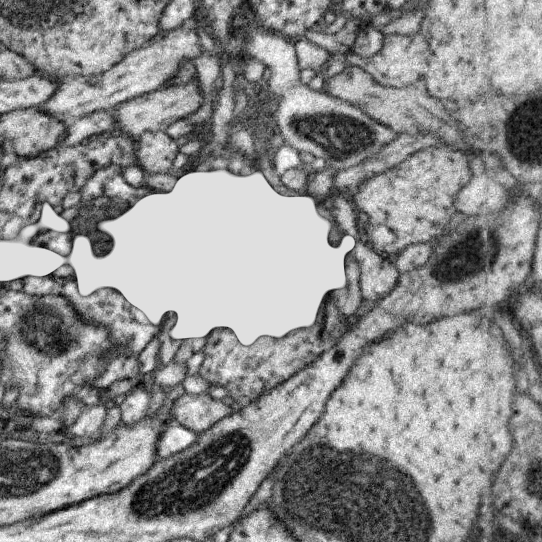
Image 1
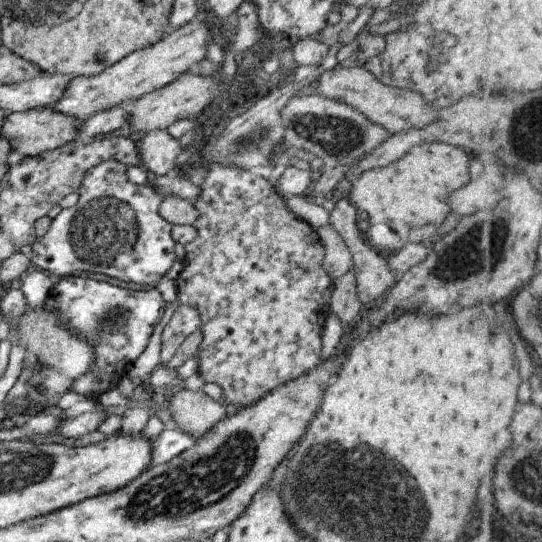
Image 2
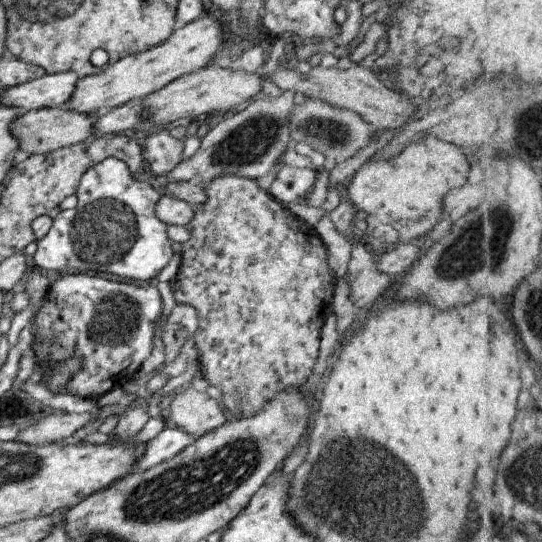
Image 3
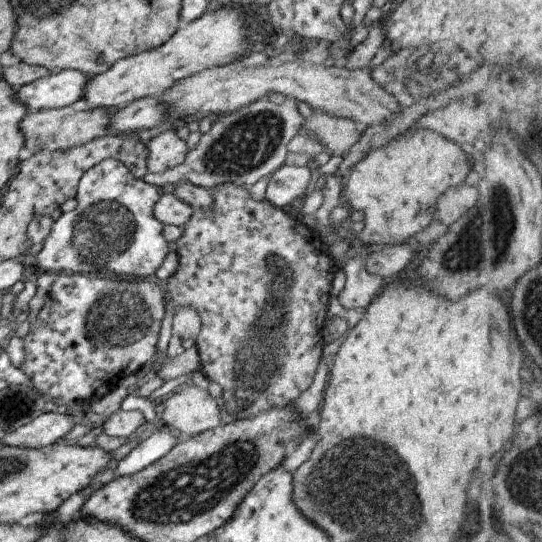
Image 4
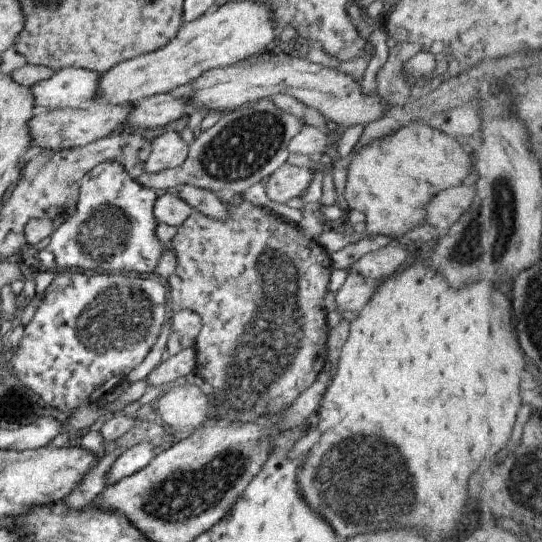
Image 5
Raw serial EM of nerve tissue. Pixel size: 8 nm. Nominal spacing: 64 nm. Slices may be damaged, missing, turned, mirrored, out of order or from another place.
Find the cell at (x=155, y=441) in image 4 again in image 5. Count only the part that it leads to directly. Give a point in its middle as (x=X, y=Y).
(x=134, y=459)

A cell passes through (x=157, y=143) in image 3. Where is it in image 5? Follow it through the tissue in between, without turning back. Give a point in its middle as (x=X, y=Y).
(x=170, y=151)

